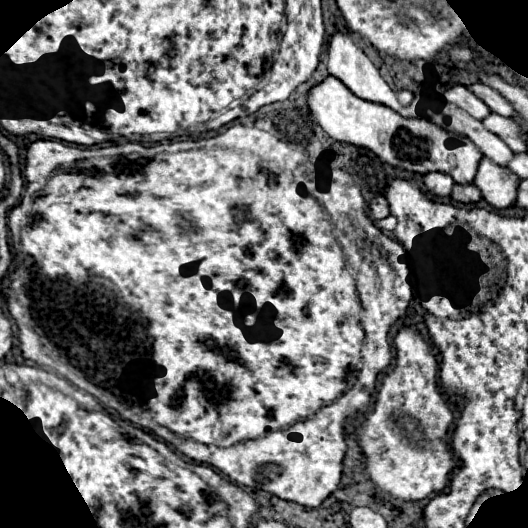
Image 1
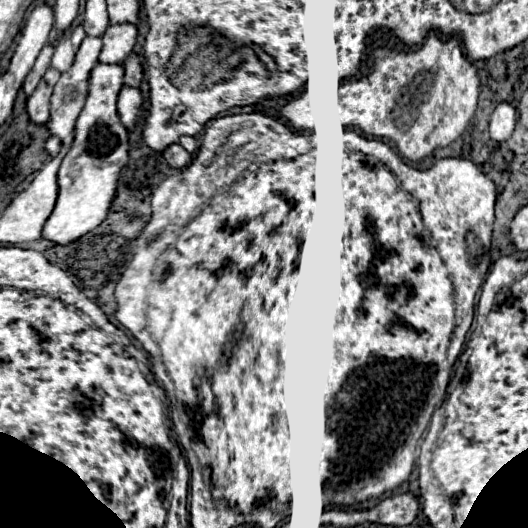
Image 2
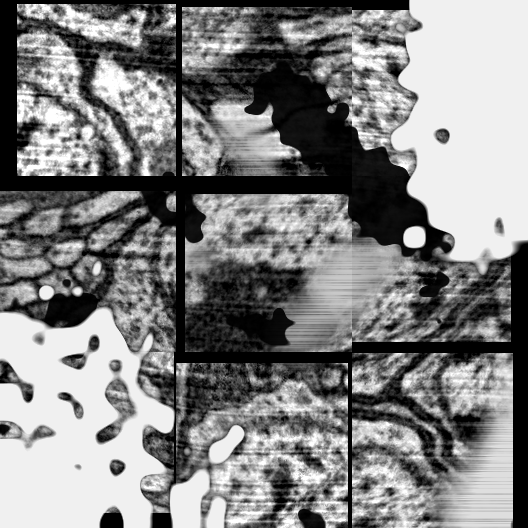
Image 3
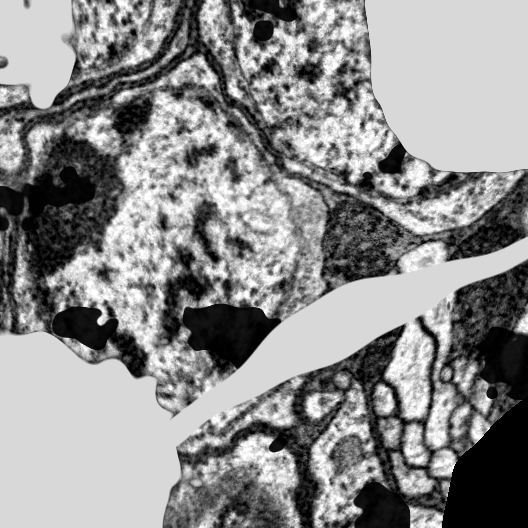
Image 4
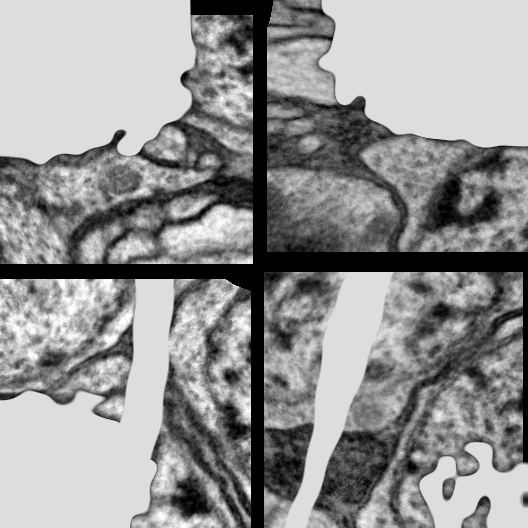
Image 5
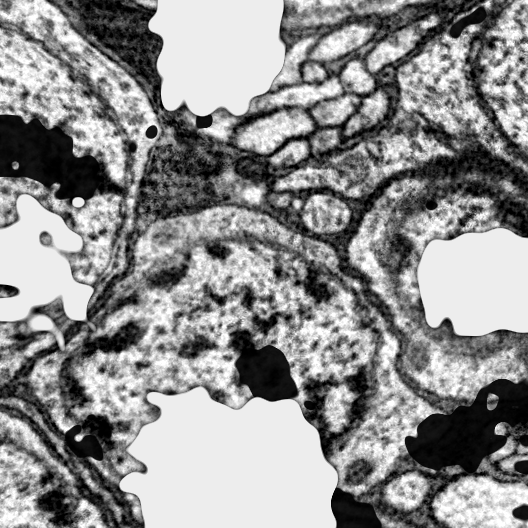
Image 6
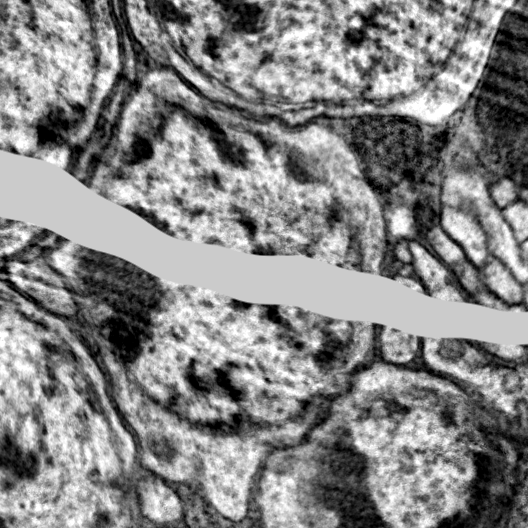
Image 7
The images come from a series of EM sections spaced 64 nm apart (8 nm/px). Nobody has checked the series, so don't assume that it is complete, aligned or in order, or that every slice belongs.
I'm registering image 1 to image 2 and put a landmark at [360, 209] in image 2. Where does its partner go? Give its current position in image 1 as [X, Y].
[299, 358]

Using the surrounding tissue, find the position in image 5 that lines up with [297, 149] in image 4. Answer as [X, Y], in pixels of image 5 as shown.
[447, 398]

